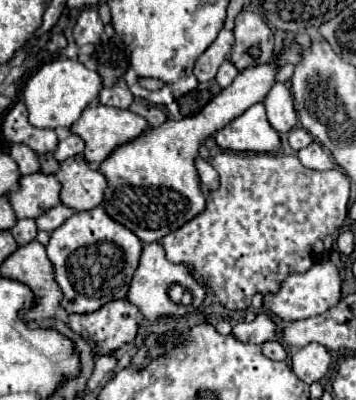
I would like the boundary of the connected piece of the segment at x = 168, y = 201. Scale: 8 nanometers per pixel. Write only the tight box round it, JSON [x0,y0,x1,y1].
[99,57,279,243]

